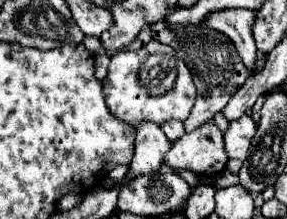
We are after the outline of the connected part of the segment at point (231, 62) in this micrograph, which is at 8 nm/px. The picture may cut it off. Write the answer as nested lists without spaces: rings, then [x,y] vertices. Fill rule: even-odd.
[[[161,20],[151,26],[151,34],[153,34],[153,40],[157,40],[161,44],[169,44],[173,50],[177,50],[177,54],[185,60],[185,64],[189,66],[189,70],[193,74],[193,82],[197,86],[197,100],[195,100],[195,106],[193,106],[189,118],[183,122],[185,132],[193,132],[195,128],[199,128],[207,120],[211,120],[217,112],[221,112],[227,106],[229,98],[251,76],[249,70],[243,66],[233,42],[225,34],[221,34],[205,24],[167,28],[165,22]]]

